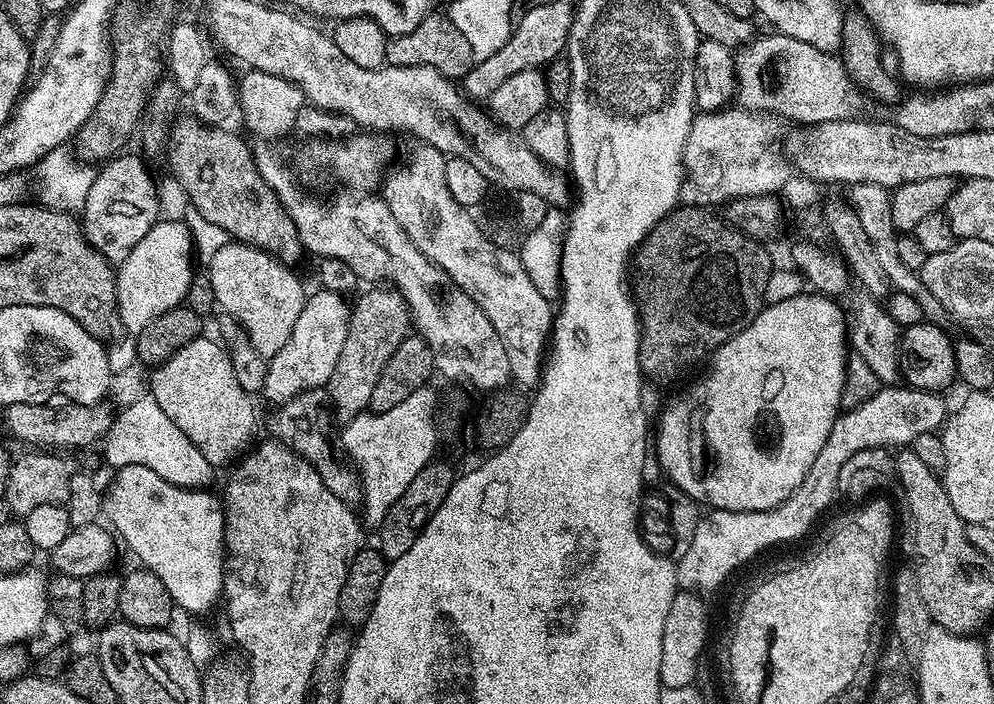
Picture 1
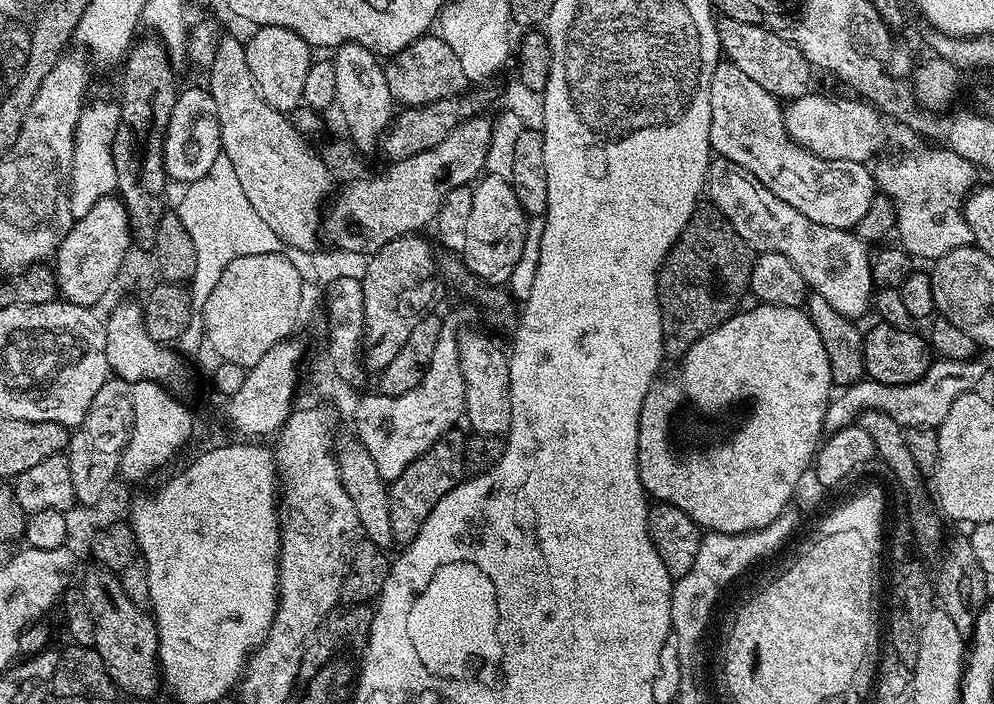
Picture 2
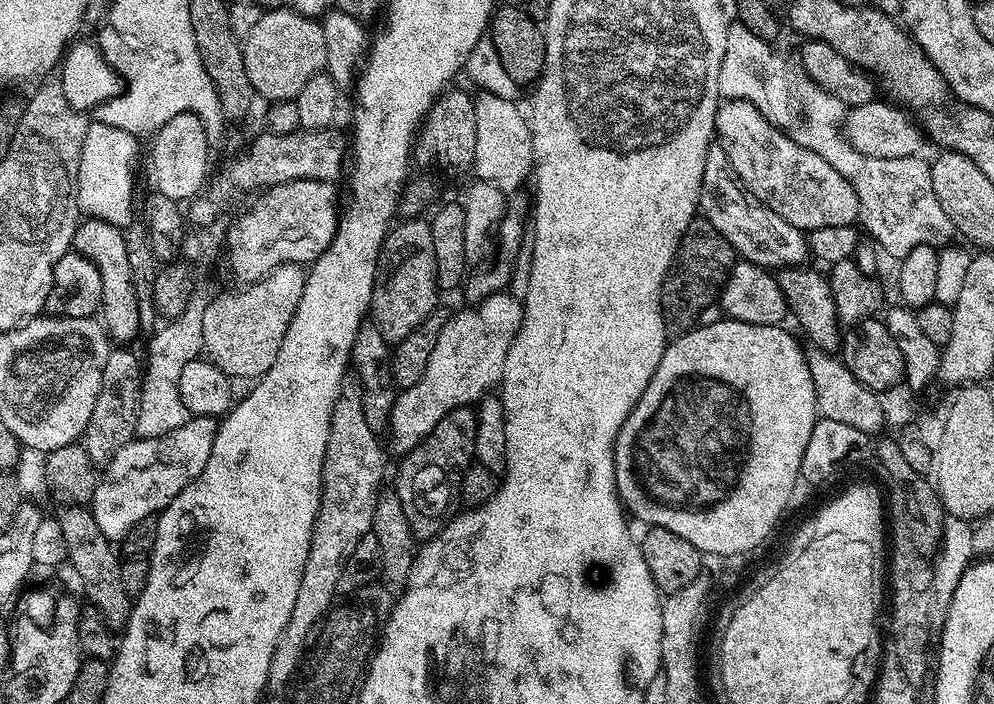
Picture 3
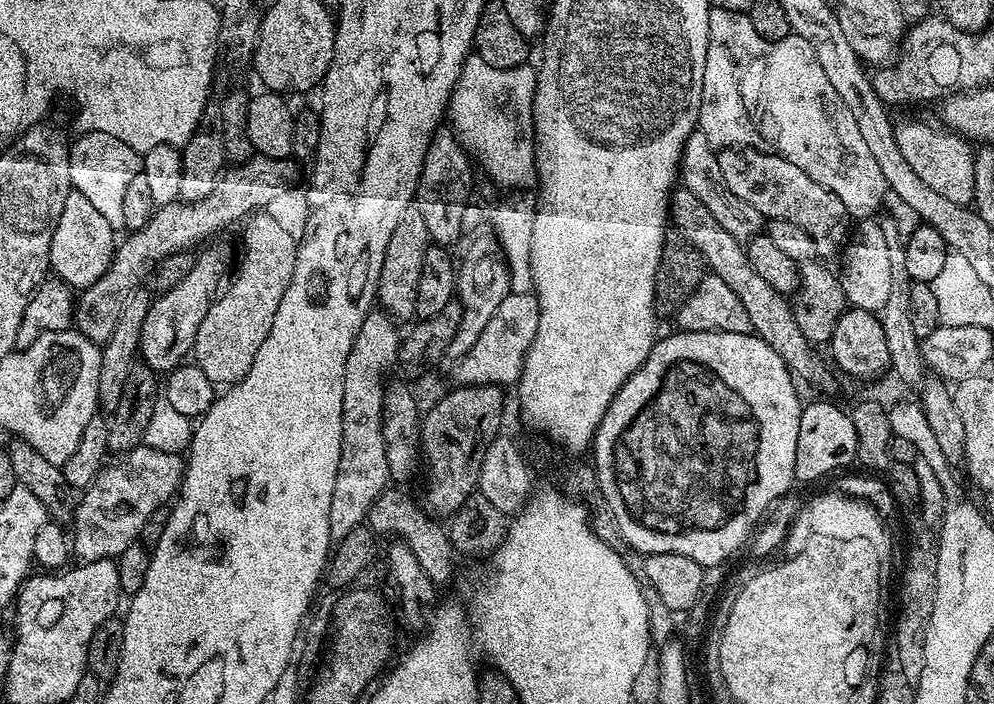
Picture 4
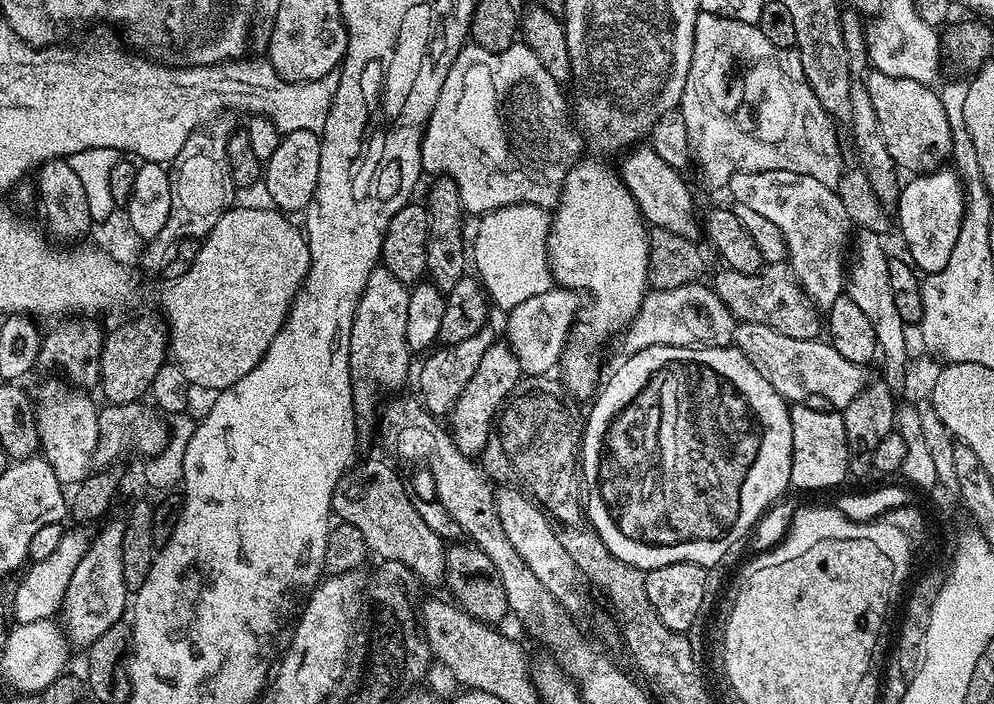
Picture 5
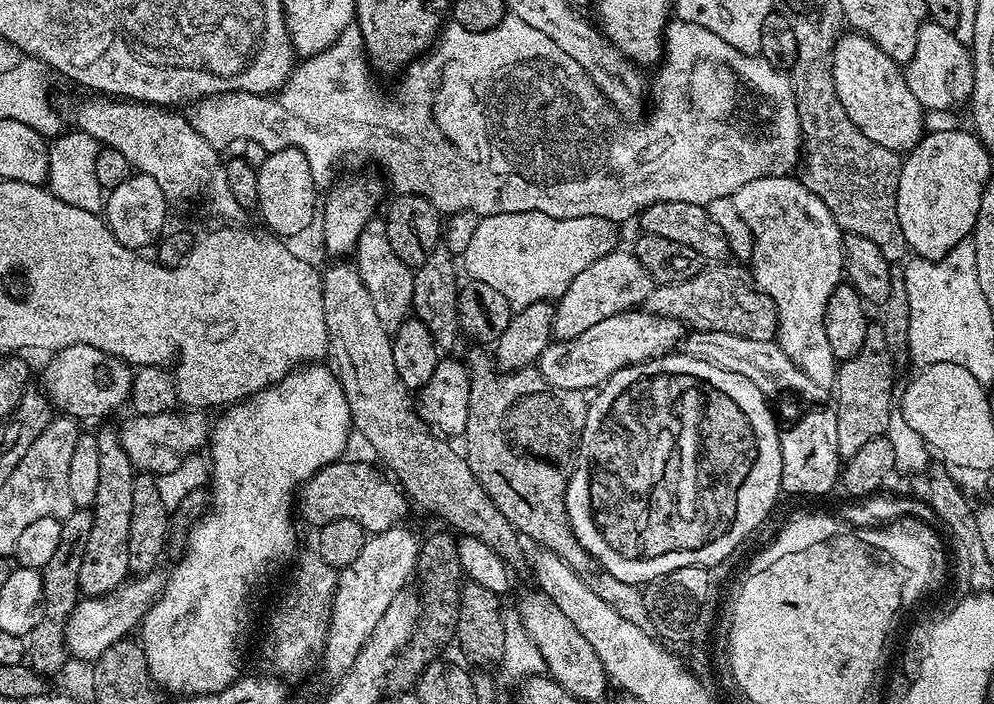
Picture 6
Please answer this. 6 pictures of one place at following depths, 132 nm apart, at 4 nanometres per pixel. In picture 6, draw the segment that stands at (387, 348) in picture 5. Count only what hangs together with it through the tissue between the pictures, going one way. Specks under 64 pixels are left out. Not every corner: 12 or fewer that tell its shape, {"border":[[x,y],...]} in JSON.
{"border":[[383,219],[358,234],[354,267],[389,334],[412,312],[413,269]]}

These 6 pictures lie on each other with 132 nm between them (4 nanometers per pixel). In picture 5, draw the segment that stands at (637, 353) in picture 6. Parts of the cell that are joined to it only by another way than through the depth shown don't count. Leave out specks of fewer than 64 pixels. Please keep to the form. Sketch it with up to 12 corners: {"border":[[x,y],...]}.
{"border":[[697,282],[645,293],[625,353],[729,347],[738,322]]}

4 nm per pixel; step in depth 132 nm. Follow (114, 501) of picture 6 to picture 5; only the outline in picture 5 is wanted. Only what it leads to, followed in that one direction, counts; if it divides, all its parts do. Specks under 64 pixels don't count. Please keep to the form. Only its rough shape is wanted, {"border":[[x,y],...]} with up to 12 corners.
{"border":[[123,519],[95,533],[73,572],[62,628],[92,644],[125,619]]}

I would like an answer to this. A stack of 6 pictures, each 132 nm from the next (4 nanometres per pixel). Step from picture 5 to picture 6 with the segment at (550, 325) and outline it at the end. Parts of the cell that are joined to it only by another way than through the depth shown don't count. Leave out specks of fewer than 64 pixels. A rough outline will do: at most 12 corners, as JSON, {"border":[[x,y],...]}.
{"border":[[631,251],[586,266],[555,301],[553,337],[575,338],[647,301]]}

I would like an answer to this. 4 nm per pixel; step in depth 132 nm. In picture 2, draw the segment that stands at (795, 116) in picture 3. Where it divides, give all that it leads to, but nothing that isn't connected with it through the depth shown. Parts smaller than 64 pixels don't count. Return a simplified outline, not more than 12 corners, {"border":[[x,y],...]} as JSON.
{"border":[[938,146],[874,172],[899,247],[940,260],[973,243],[970,161]]}

